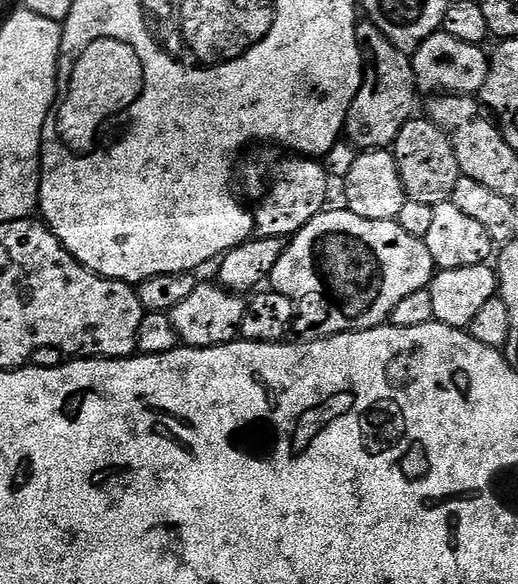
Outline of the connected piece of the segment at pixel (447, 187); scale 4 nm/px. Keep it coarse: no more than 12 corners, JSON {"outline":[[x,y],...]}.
{"outline":[[408,120],[394,155],[407,199],[433,205],[460,177],[452,139]]}

